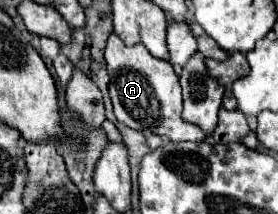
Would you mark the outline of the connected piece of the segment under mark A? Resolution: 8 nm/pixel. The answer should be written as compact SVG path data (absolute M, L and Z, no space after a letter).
M116 34L110 36L104 56L110 72L110 98L118 122L126 124L128 128L140 130L144 134L158 134L172 142L206 140L206 134L202 134L198 126L182 120L182 92L178 76L170 66L170 62L154 58L142 44L136 46L122 44Z

